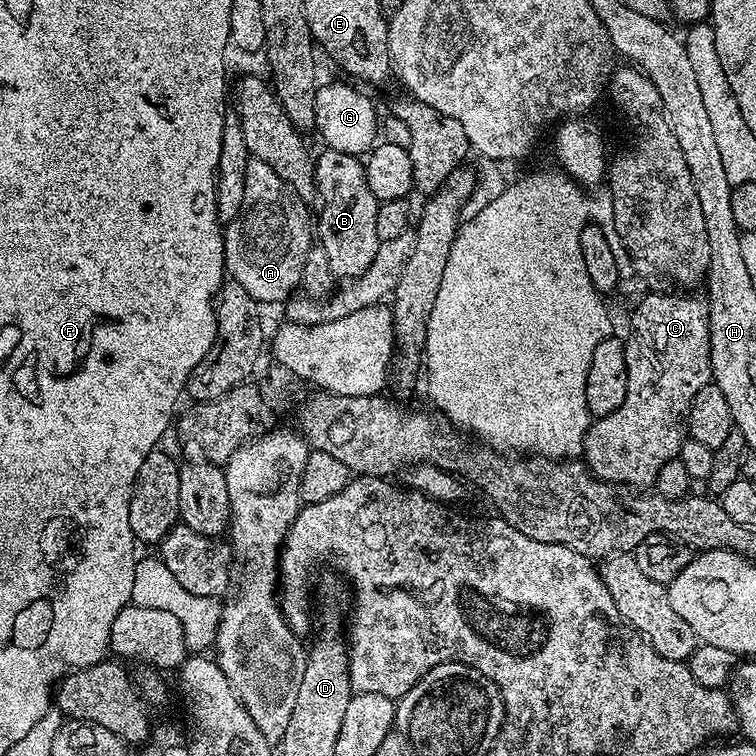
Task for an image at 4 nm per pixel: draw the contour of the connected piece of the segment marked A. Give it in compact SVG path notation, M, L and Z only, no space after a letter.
M249 159L246 166L246 195L242 202L242 210L222 232L222 268L227 275L228 272L232 275L229 276L231 283L242 286L242 290L246 290L246 294L250 294L250 298L254 298L257 304L261 306L267 306L267 304L283 305L300 288L300 279L306 266L306 254L310 254L310 250L314 247L314 220L313 217L312 220L308 217L308 208L309 205L301 200L286 182L282 182L282 178L278 178L278 174L274 170L270 170L270 166L266 166L266 162Z

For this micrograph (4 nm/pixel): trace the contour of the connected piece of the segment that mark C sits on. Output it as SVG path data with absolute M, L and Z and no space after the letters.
M649 291L647 293L648 296L644 296L640 300L640 305L637 306L636 309L632 312L632 329L629 330L628 336L626 335L626 339L624 340L624 348L625 348L625 364L626 364L626 378L628 381L626 382L626 390L628 393L626 394L625 401L622 402L622 406L618 407L614 410L613 413L606 414L605 417L600 419L593 419L591 423L588 425L588 433L586 434L586 438L584 439L584 455L582 457L585 464L588 465L588 469L592 471L592 475L597 476L600 480L604 480L607 484L623 484L633 490L644 490L647 486L655 485L656 479L658 478L658 472L662 470L664 466L666 466L666 462L670 462L671 460L677 459L680 454L680 447L684 445L684 441L686 439L686 425L688 422L688 411L690 410L690 406L694 402L694 394L698 390L702 390L702 386L706 386L712 380L712 367L710 366L710 326L708 325L708 301L707 299L701 298L700 300L696 296L696 294L677 294L676 292L653 292Z

